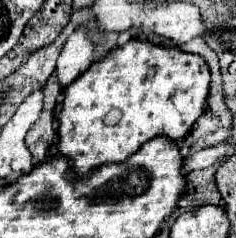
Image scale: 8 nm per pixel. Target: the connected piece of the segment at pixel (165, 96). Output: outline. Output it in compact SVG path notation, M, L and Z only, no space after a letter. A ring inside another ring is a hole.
M130 38L124 46L110 50L104 60L94 62L82 76L78 76L78 80L74 80L74 84L70 84L70 88L66 88L62 100L62 112L58 114L58 138L60 138L58 150L66 158L74 160L72 166L82 176L102 164L124 162L144 142L148 142L154 136L168 136L170 140L180 140L190 132L192 124L204 114L208 88L210 88L210 70L206 68L202 56L182 52L180 48L164 48L148 40ZM150 66L156 68L156 76L152 80L146 78L146 68ZM112 108L122 110L122 118L116 126L106 126L104 116Z

